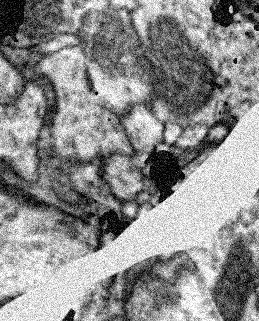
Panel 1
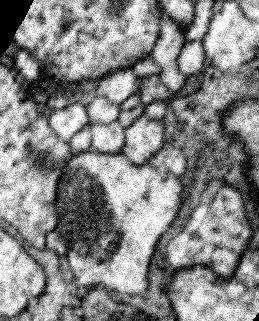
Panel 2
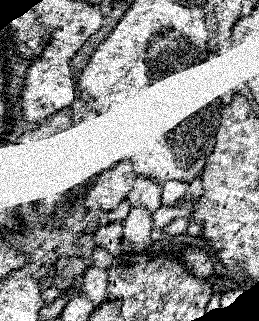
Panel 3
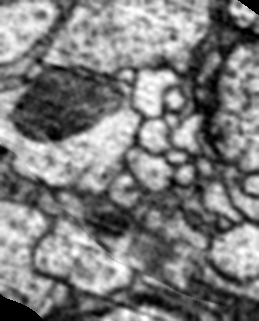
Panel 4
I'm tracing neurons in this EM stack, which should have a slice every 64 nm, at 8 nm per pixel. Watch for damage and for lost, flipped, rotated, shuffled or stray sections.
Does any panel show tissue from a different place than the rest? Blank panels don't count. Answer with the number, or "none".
none

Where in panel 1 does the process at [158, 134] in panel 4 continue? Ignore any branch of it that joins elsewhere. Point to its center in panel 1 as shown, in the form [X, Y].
[145, 130]

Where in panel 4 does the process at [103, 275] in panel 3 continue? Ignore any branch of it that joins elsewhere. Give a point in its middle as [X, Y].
[215, 199]

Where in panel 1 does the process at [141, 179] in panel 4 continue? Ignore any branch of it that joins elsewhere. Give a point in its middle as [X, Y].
[120, 171]

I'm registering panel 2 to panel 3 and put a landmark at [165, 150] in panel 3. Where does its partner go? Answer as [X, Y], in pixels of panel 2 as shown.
[100, 176]

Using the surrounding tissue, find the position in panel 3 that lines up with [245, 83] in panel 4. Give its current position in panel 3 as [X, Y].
[168, 302]

